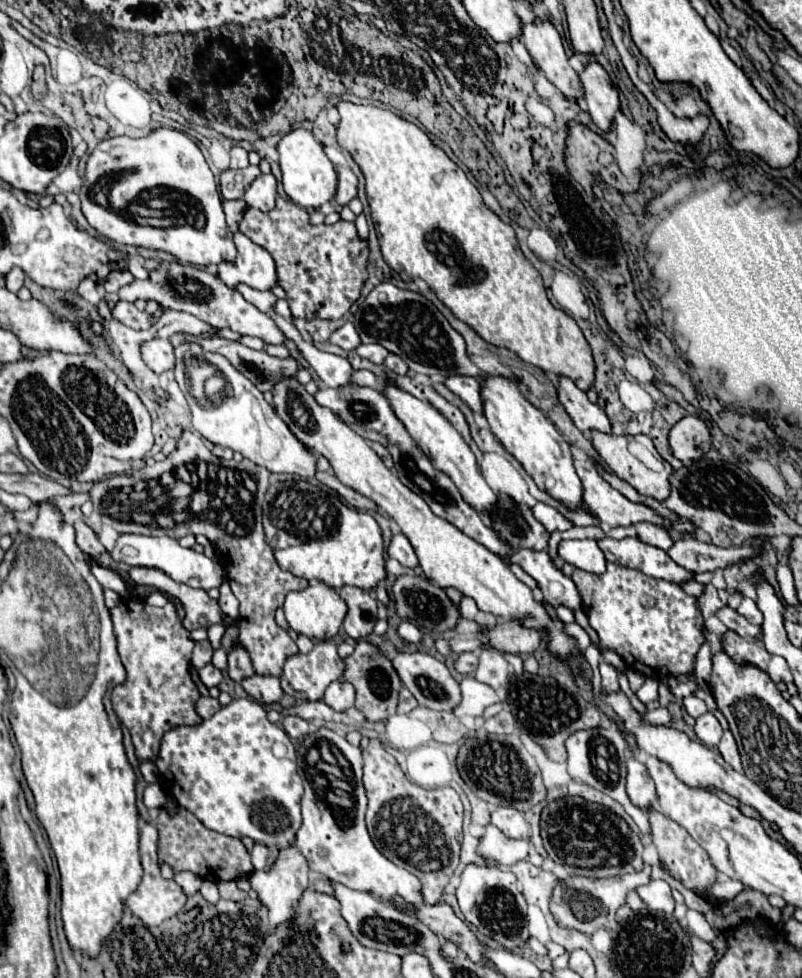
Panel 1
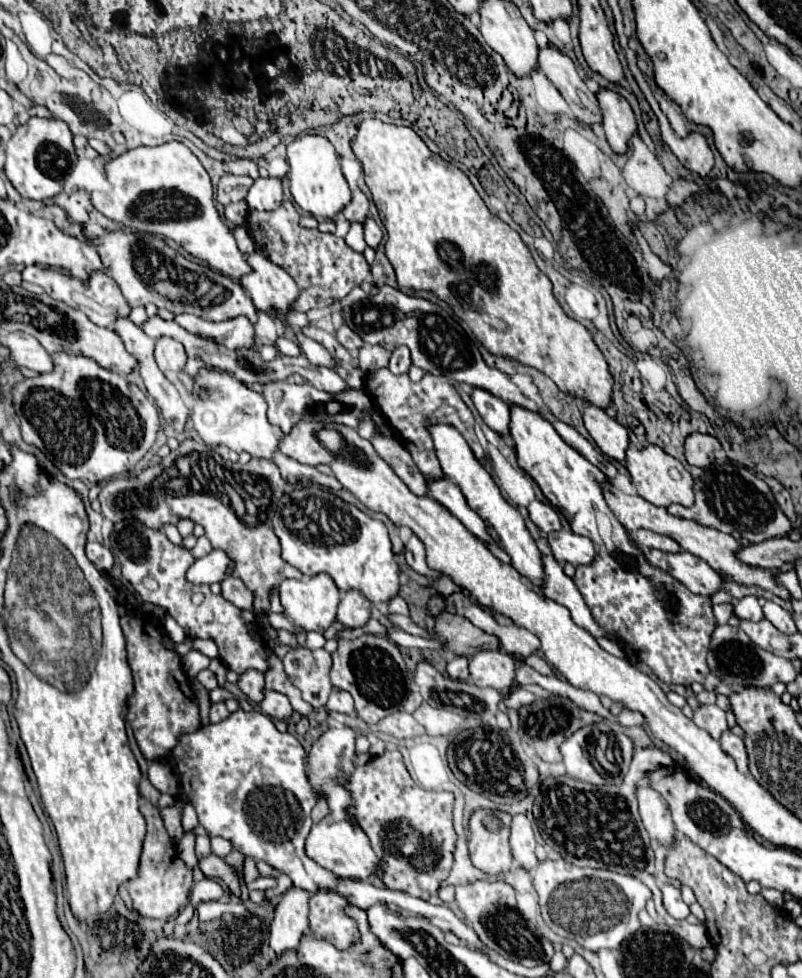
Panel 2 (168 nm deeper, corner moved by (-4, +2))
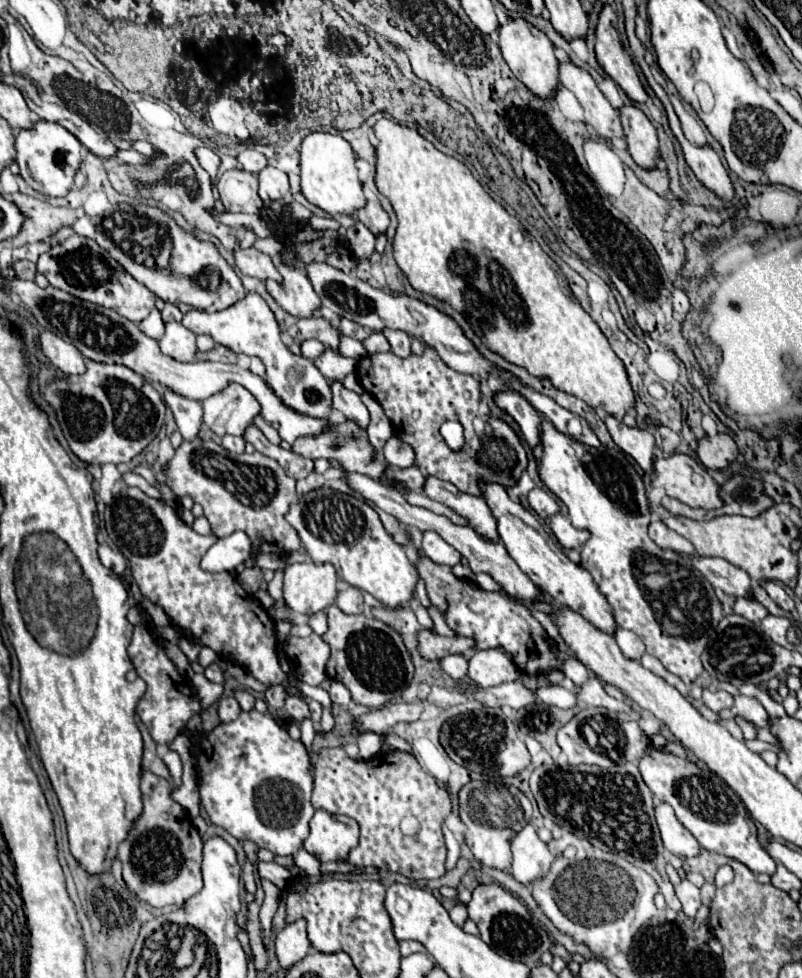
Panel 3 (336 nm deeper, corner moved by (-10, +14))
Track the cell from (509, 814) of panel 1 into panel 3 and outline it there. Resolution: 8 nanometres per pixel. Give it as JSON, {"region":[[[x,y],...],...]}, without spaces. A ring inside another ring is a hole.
{"region":[[[530,824],[512,838],[512,854],[512,876],[524,886],[532,886],[536,880],[542,880],[552,866],[548,846],[538,838]]]}

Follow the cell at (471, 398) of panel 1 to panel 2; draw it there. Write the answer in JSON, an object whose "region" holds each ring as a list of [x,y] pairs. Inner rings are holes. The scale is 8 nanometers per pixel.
{"region":[[[472,388],[472,402],[482,416],[482,420],[496,430],[498,434],[508,434],[508,422],[510,422],[510,406],[496,398],[494,394],[486,392],[484,388]]]}

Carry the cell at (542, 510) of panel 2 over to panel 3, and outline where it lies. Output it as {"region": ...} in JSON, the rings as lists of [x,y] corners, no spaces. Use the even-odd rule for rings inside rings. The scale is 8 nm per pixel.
{"region":[[[542,488],[530,490],[530,494],[528,494],[528,504],[530,504],[530,508],[532,508],[540,518],[548,518],[548,516],[552,516],[552,514],[556,514],[556,512],[560,510],[558,502],[556,502],[546,490],[542,490]]]}

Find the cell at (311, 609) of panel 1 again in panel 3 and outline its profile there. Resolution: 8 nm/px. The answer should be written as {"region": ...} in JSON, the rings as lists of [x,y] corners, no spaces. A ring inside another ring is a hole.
{"region":[[[288,564],[284,570],[284,602],[300,614],[324,610],[336,598],[336,580],[332,564]]]}

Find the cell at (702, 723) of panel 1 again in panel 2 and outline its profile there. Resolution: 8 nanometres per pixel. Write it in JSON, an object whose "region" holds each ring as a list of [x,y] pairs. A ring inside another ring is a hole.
{"region":[[[700,706],[694,712],[694,724],[706,730],[710,736],[714,736],[714,740],[718,740],[722,732],[728,730],[724,710],[720,710],[718,706]]]}

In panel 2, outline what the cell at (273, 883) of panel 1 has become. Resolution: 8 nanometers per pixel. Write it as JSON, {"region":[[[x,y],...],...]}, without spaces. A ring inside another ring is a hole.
{"region":[[[294,886],[282,894],[270,924],[270,948],[276,954],[296,950],[300,936],[308,930],[308,900],[310,894]]]}

